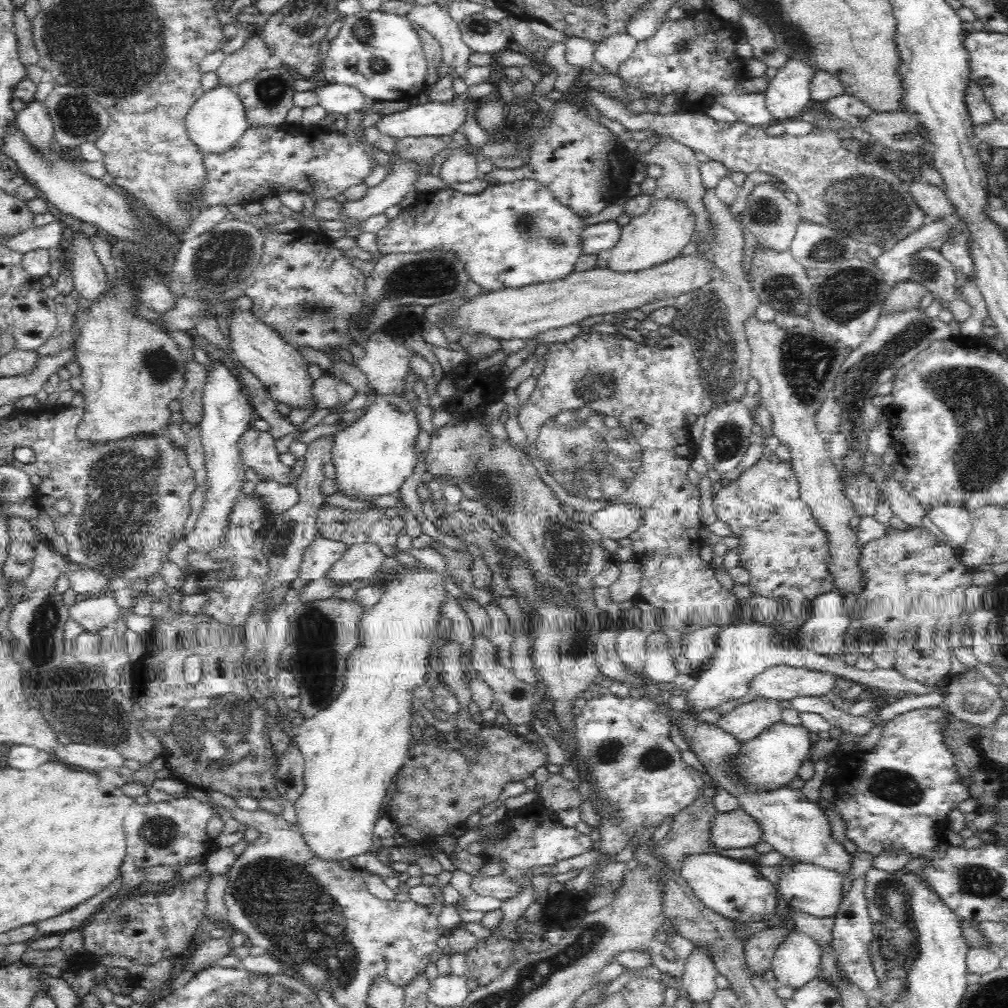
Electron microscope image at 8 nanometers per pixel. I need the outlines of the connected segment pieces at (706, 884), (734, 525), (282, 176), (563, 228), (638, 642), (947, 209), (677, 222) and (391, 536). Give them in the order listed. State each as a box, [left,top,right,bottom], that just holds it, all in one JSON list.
[[681,852,780,923],[713,454,835,630],[198,124,377,209],[377,179,588,294],[616,628,648,675],[909,180,953,220],[607,199,695,273],[317,502,398,557]]

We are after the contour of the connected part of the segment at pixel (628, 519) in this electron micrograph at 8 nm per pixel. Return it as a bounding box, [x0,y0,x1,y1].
[590,502,643,540]

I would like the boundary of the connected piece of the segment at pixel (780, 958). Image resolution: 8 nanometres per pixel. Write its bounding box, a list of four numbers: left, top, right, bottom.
[770,930,821,990]

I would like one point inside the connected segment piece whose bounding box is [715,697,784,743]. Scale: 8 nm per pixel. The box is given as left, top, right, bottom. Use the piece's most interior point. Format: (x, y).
(746, 722)

